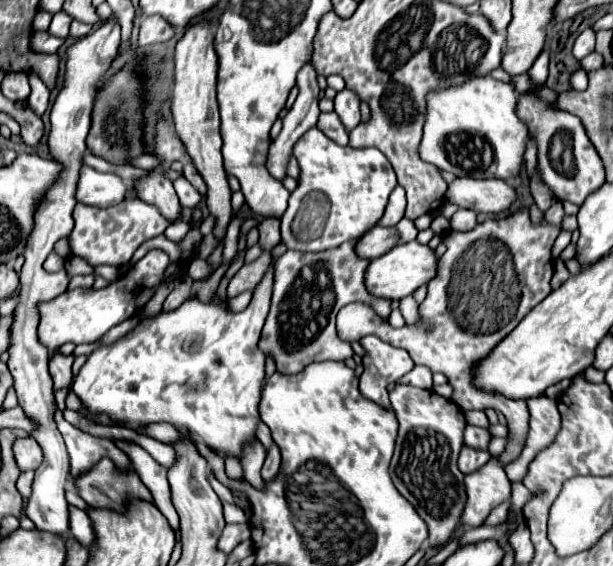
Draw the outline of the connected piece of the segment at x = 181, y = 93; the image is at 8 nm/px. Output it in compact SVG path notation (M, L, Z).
M199 22L191 26L183 38L177 42L175 50L175 88L171 98L171 118L179 140L185 146L193 166L201 174L207 184L205 202L209 214L215 218L213 236L219 240L217 248L207 256L207 264L211 270L219 268L223 258L223 236L231 220L231 190L227 184L227 174L221 162L221 122L217 114L217 98L215 98L215 84L217 84L217 54L213 54L213 28L209 22Z

